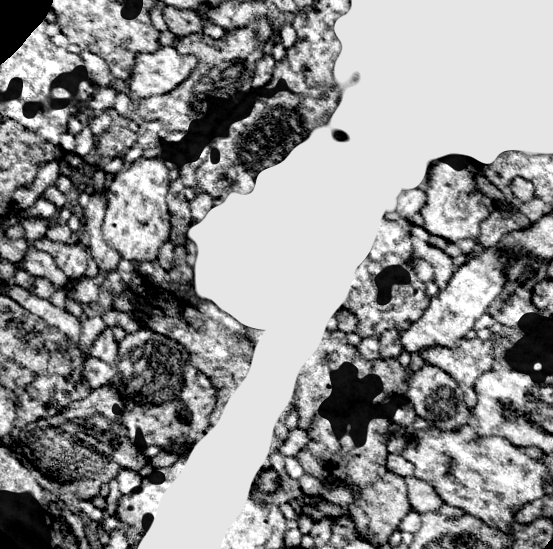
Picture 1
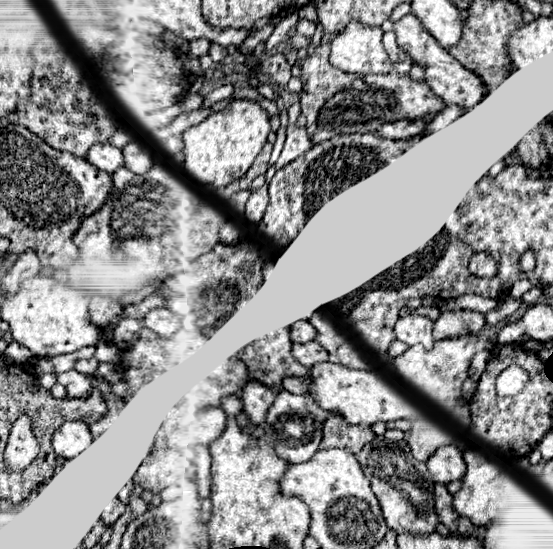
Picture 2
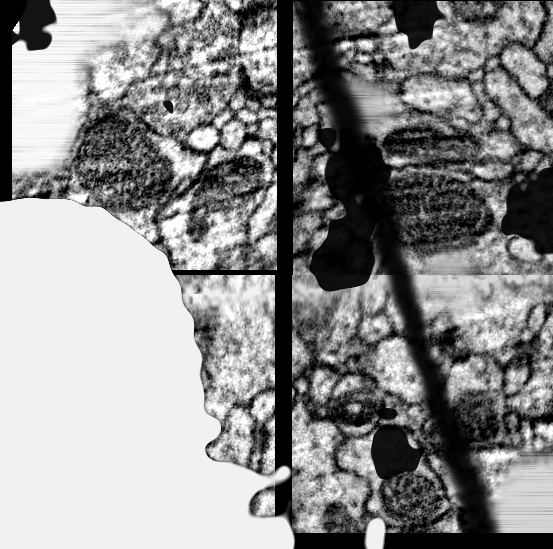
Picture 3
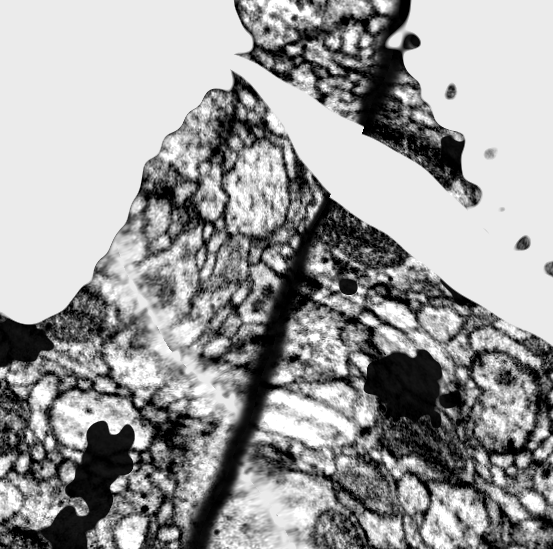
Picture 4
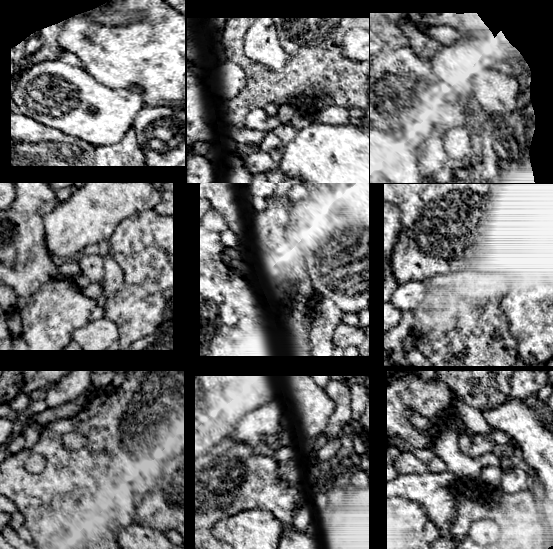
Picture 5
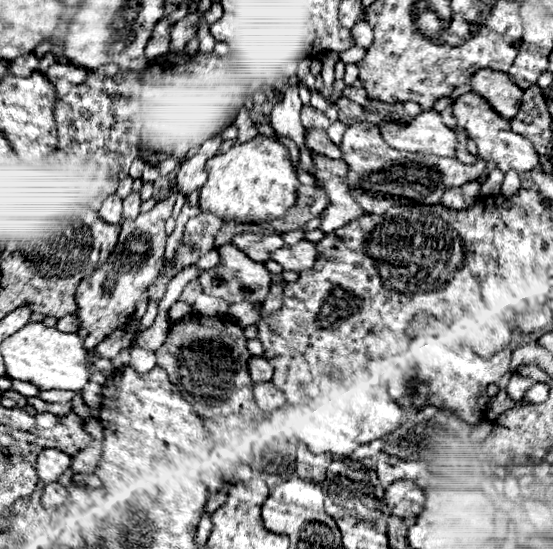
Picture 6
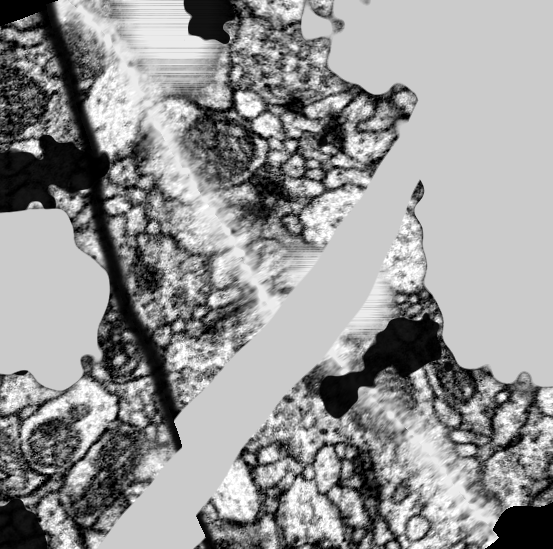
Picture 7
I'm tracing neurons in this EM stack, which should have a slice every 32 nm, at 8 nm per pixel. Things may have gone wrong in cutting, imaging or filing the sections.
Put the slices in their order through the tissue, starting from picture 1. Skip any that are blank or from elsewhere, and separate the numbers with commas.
1, 7, 5, 2, 3, 6, 4

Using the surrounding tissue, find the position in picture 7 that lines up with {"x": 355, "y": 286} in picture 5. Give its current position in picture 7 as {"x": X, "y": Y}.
{"x": 242, "y": 149}

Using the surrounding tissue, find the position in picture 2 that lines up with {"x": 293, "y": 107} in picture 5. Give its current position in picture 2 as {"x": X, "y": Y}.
{"x": 40, "y": 377}

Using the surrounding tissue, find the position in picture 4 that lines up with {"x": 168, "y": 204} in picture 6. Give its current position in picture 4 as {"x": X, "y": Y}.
{"x": 196, "y": 233}

